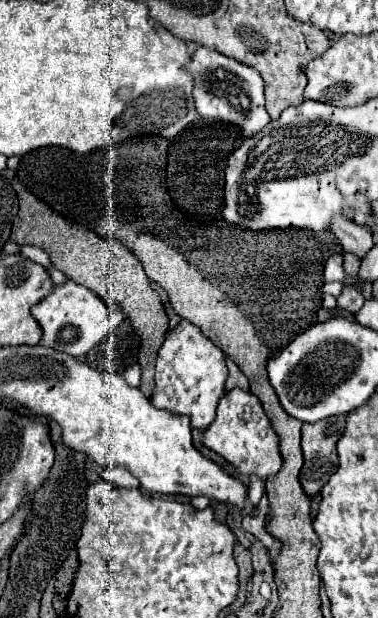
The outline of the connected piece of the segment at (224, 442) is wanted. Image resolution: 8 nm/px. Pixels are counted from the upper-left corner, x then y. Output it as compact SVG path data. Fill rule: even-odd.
M239 388L223 394L221 402L217 404L215 420L203 432L203 444L213 452L221 454L227 462L231 462L241 476L257 474L261 478L267 478L275 474L275 470L279 470L283 462L275 430L271 428L269 418L261 408L261 402L251 392L243 392Z

